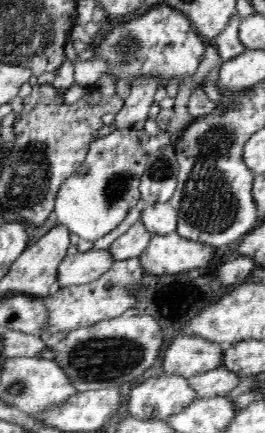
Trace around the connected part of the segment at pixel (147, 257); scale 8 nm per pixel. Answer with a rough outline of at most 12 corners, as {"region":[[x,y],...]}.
{"region":[[177,232],[152,236],[138,256],[144,274],[204,268],[213,247]]}

